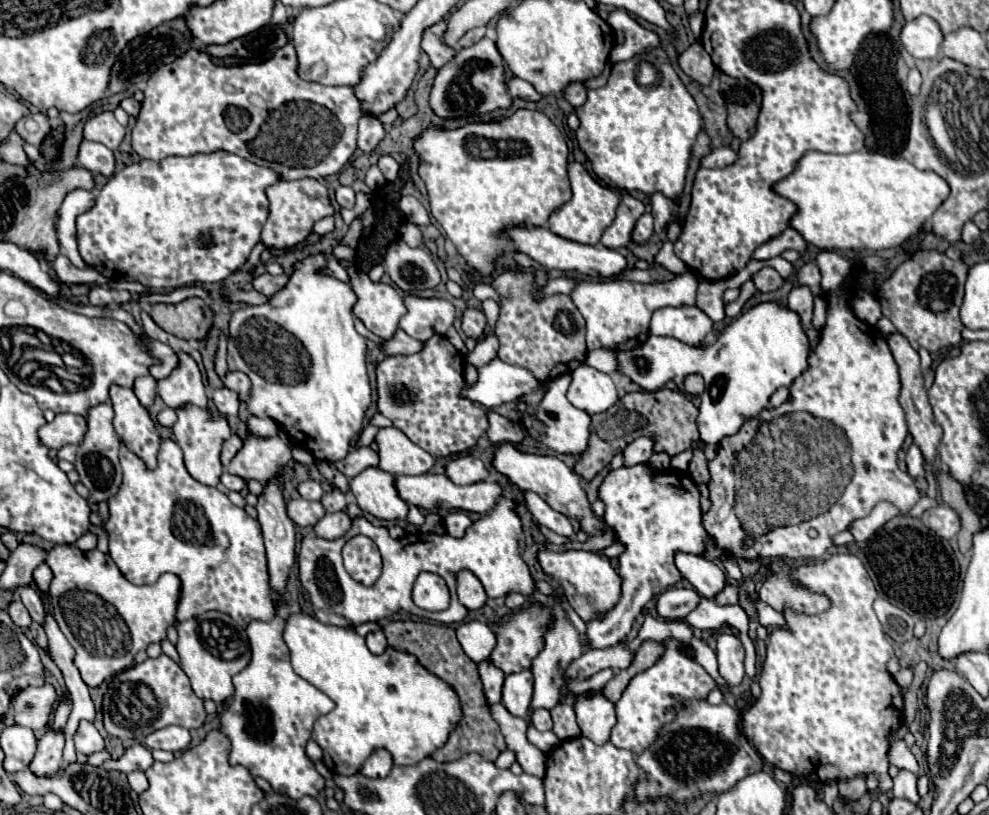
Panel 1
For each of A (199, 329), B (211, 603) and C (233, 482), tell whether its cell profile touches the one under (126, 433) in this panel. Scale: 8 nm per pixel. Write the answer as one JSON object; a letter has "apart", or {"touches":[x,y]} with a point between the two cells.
{"A":"apart","B":{"touches":[141,457]},"C":"apart"}

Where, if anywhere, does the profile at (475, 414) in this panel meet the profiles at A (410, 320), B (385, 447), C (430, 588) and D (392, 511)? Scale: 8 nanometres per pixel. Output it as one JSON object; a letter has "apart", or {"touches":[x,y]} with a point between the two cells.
{"A":{"touches":[434,335]},"B":{"touches":[415,443]},"C":"apart","D":"apart"}

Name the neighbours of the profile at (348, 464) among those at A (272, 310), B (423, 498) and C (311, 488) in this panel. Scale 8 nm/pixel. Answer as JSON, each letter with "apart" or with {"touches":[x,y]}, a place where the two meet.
{"A":{"touches":[342,458]},"B":"apart","C":"apart"}

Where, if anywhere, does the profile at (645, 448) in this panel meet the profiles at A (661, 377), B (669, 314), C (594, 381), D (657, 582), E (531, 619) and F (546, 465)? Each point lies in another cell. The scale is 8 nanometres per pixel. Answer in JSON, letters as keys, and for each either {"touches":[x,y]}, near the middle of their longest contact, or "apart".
{"A":"apart","B":"apart","C":"apart","D":{"touches":[636,463]},"E":"apart","F":"apart"}

